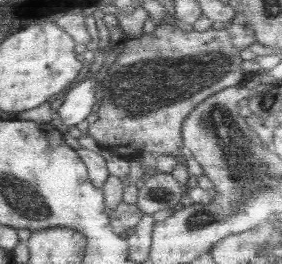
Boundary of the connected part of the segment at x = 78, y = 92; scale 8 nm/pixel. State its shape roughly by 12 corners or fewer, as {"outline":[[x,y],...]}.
{"outline":[[91,76],[65,92],[55,117],[74,124],[90,116],[96,82]]}

